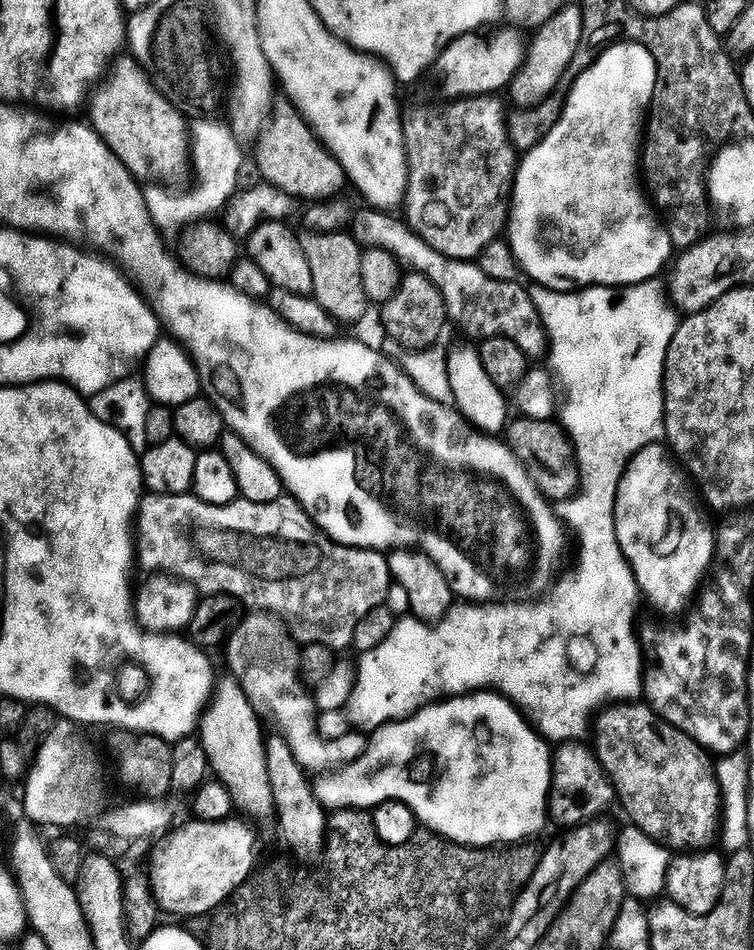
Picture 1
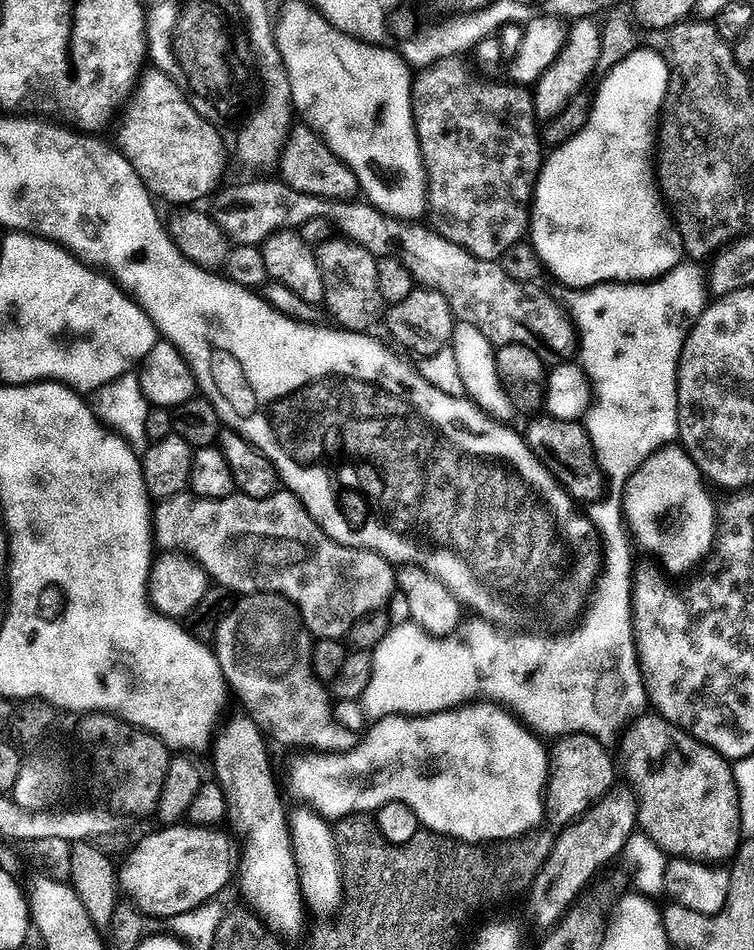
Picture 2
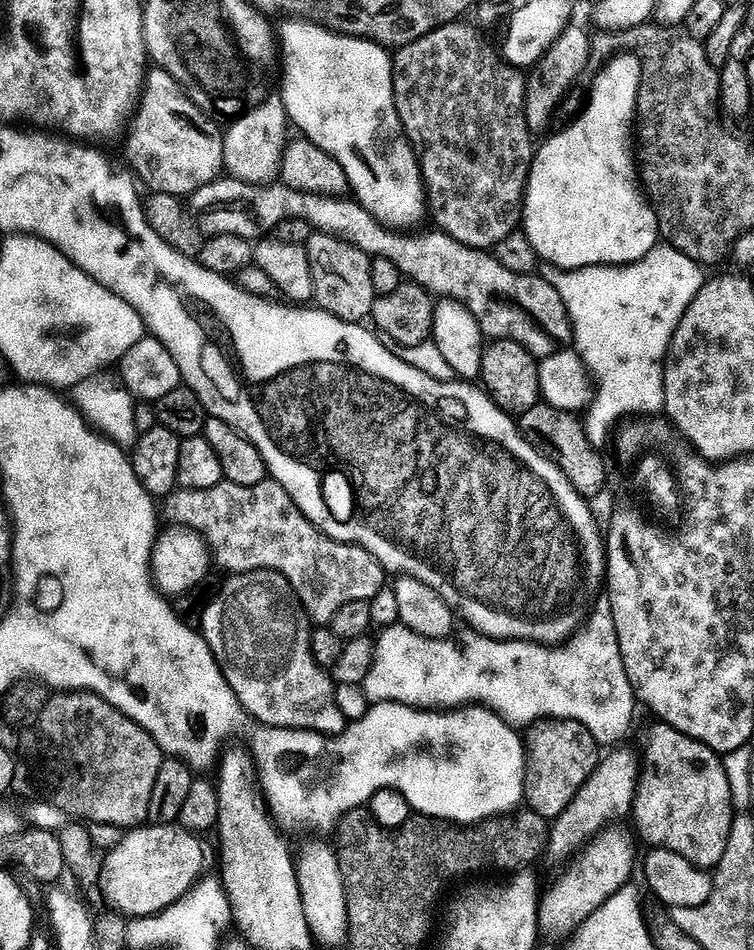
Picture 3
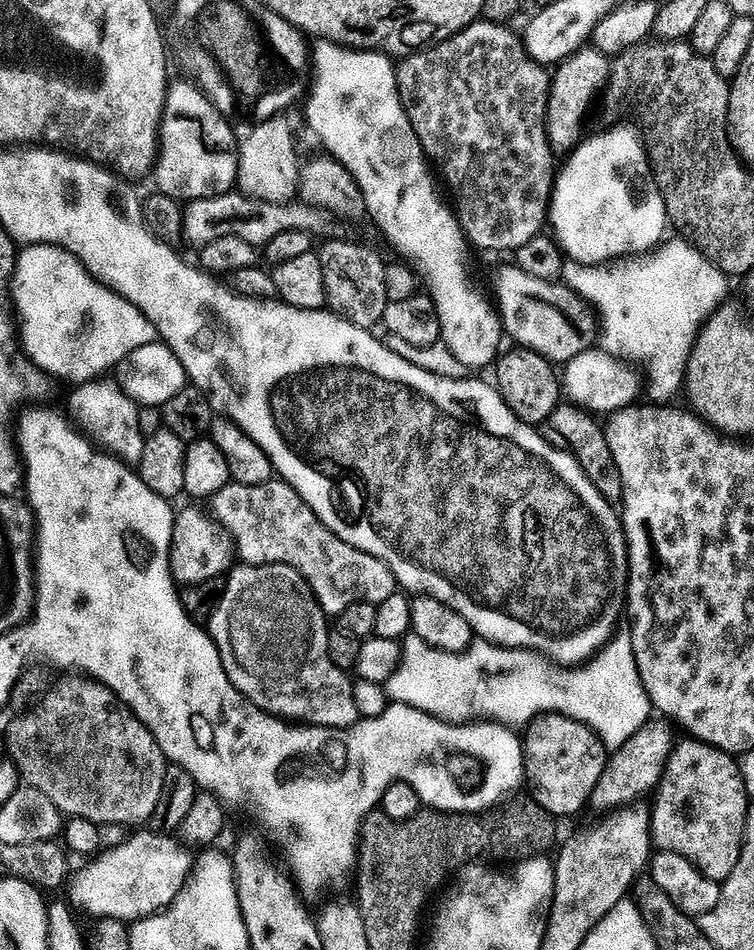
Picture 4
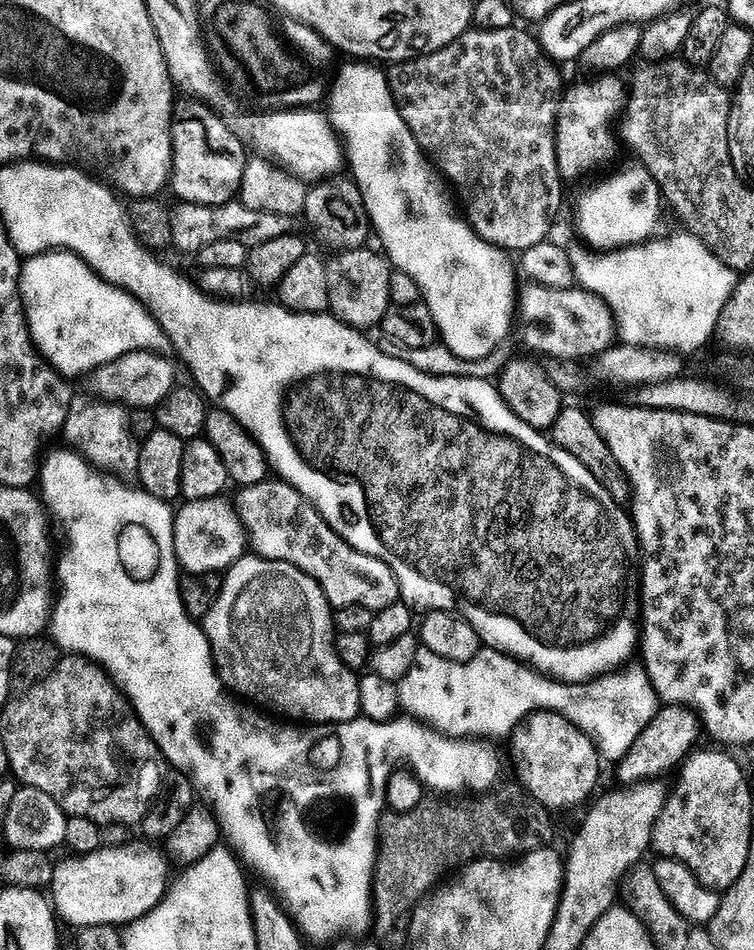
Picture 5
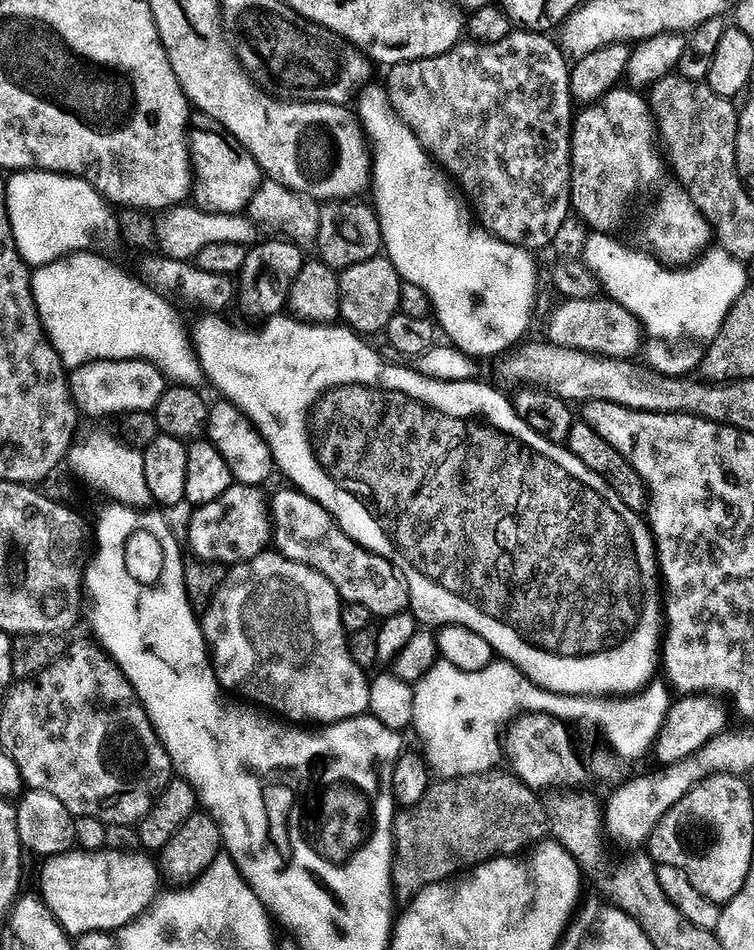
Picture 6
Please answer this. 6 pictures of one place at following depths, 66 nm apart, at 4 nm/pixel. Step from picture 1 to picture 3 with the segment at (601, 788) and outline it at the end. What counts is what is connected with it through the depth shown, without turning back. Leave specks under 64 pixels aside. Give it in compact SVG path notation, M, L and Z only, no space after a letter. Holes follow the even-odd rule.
M573 720L544 722L526 732L526 746L534 755L534 779L530 784L531 811L543 820L555 822L576 801L602 763L602 746L585 724Z

